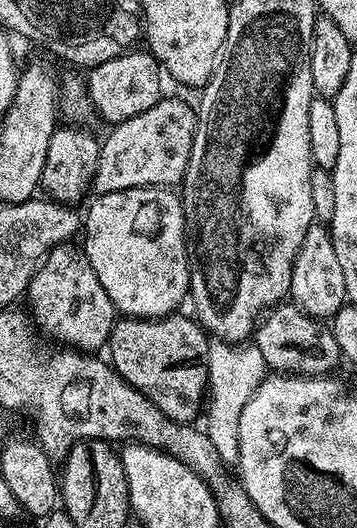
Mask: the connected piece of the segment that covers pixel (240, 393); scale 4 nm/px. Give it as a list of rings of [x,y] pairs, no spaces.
[[[213,339],[208,346],[208,403],[206,416],[208,420],[204,425],[214,445],[214,450],[222,458],[226,466],[239,463],[238,454],[238,421],[242,416],[243,407],[253,396],[254,391],[268,375],[268,367],[262,350],[258,350],[252,342],[229,342],[227,340]]]

